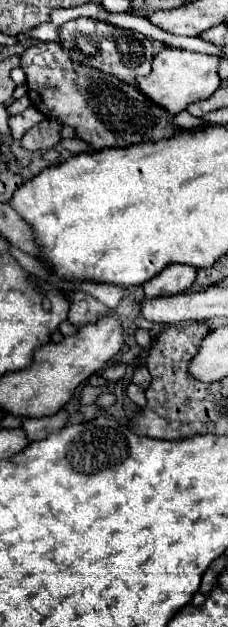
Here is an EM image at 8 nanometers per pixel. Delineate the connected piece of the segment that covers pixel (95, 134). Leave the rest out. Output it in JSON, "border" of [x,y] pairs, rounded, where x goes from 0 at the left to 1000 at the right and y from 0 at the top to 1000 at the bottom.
{"border":[[[175,67],[96,86],[96,112],[114,115],[123,156],[158,175],[175,175],[211,188],[246,188],[281,201],[316,201],[333,207],[333,220],[368,223],[404,242],[456,236],[553,236],[605,226],[693,226],[711,220],[754,220],[798,207],[763,198],[763,182],[675,166],[649,153],[632,153],[596,137],[518,128],[491,118],[456,118],[447,112],[412,112],[395,105],[333,105],[298,93],[298,80],[263,77],[254,67]]]}

